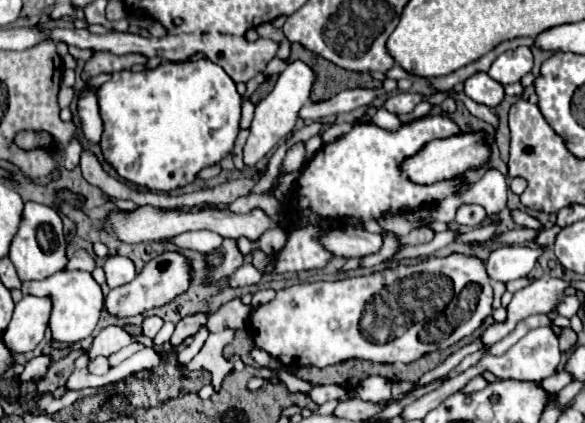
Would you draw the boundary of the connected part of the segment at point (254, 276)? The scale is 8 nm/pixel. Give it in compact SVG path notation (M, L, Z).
M252 252L244 256L244 264L226 278L228 288L240 288L240 286L250 286L258 284L262 280L262 272L252 264Z

